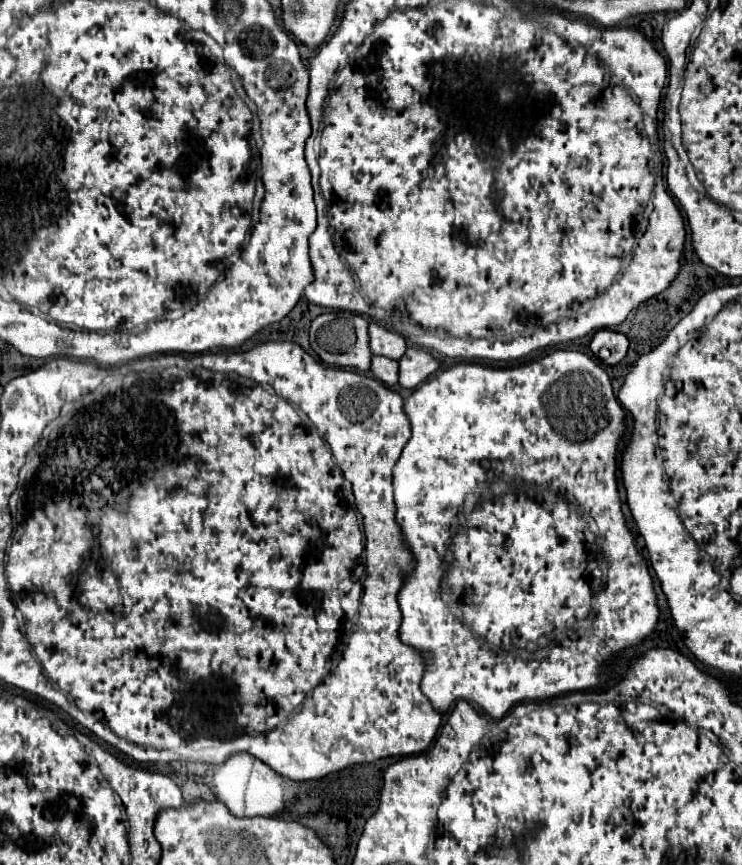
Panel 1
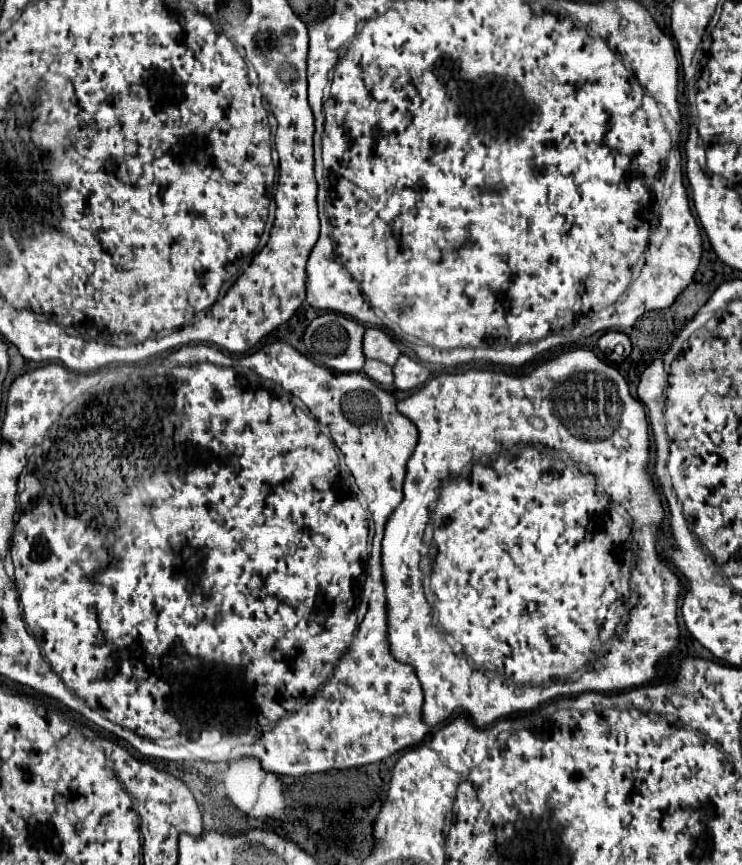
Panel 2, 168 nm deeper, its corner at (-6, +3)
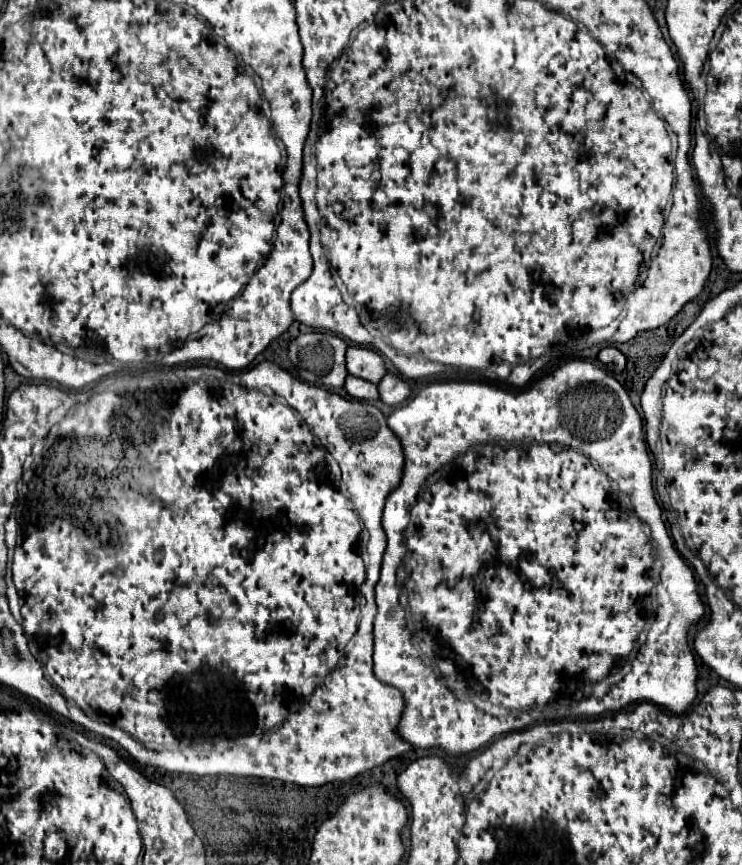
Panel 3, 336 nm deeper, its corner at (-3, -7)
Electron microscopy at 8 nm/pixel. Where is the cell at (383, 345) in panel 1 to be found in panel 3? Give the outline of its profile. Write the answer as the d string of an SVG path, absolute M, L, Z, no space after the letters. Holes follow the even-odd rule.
M352 344L346 352L346 366L352 376L360 376L374 384L378 384L386 374L386 364L382 356L368 346Z

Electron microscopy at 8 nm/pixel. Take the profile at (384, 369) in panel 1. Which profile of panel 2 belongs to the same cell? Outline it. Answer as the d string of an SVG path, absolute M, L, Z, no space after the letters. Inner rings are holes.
M367 360L363 366L363 374L379 384L383 384L385 388L393 386L393 370L391 366L379 362L379 360Z

